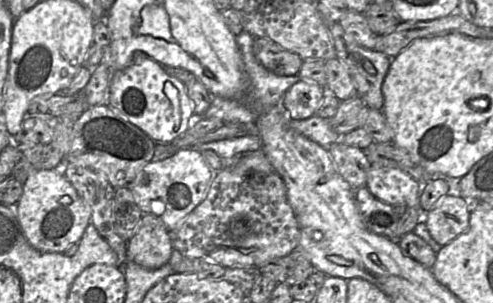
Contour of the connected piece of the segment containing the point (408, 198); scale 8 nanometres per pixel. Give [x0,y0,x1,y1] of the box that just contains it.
[365,164,425,223]

